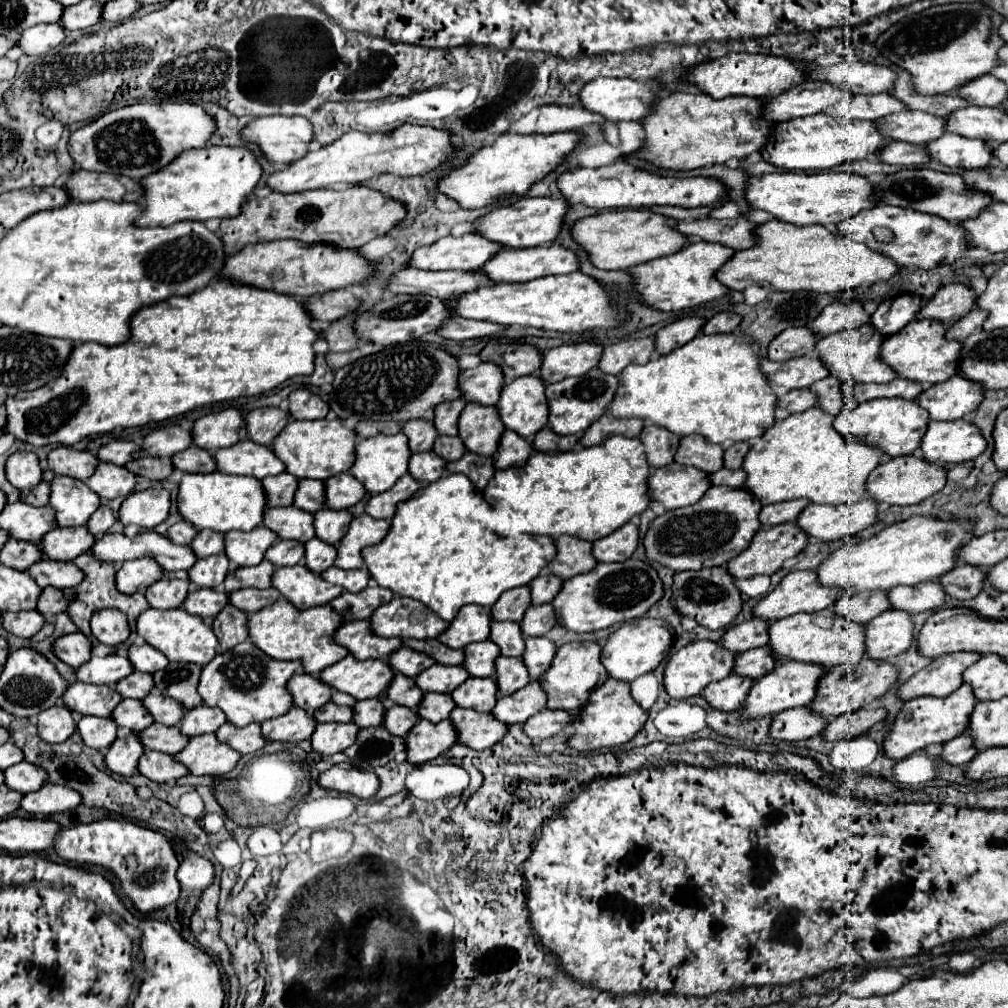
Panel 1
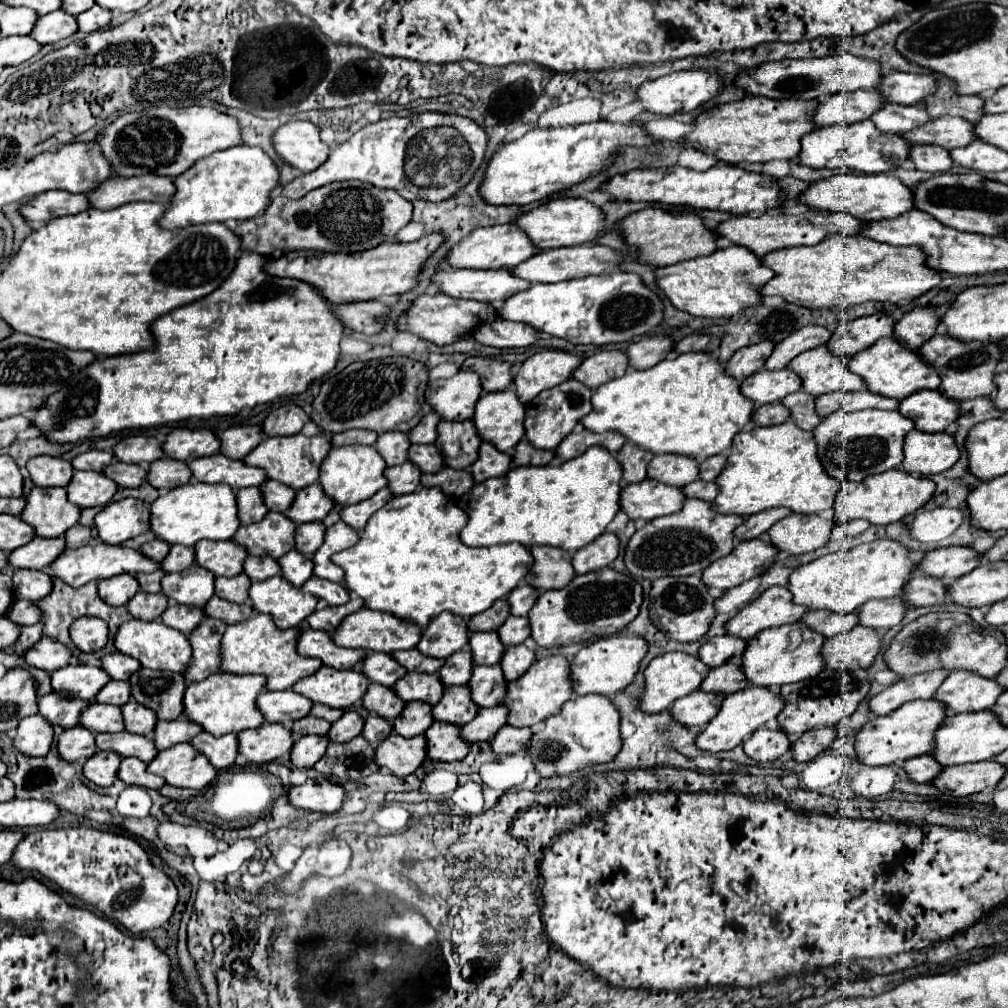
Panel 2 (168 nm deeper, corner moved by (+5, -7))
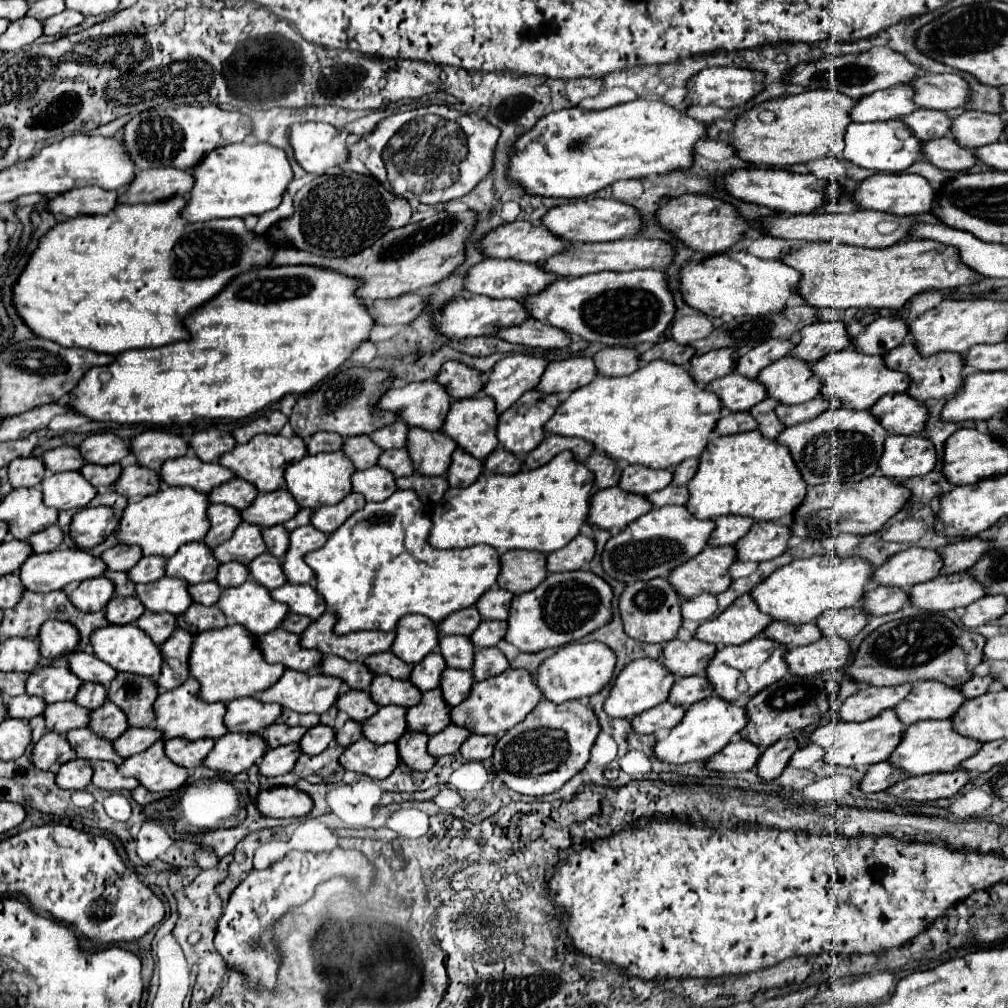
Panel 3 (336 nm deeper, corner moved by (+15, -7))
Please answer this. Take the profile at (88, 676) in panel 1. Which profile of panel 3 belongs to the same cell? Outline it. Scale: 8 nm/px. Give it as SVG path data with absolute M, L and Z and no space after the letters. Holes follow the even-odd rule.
M36 668L26 680L26 692L44 698L46 702L74 700L76 692L84 682L70 672L70 668Z

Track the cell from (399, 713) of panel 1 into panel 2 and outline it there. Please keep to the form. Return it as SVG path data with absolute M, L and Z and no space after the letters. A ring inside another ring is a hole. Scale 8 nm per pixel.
M368 716L364 720L364 728L362 728L362 736L370 742L370 744L378 744L380 740L384 740L388 734L392 732L392 724L380 716Z

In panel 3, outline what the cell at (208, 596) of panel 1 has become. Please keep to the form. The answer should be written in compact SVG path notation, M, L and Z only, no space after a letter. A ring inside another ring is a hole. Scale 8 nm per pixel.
M144 612L136 622L160 646L176 630L176 616L170 612Z

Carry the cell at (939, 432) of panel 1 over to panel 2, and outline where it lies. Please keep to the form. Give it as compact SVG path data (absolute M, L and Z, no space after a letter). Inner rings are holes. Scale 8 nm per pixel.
M910 430L904 442L902 468L908 474L932 476L946 472L960 458L960 452L950 434L928 434L920 430Z

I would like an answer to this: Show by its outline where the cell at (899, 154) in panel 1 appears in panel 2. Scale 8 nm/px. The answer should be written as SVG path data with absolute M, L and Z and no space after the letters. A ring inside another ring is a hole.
M916 144L910 150L910 160L918 170L924 172L948 172L954 166L950 152L936 144Z

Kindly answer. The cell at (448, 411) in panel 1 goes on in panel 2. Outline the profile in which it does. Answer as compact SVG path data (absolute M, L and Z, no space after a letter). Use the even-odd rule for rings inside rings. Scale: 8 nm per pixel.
M430 412L426 414L410 432L408 432L408 440L412 444L434 444L436 440L436 424L440 422L440 418Z

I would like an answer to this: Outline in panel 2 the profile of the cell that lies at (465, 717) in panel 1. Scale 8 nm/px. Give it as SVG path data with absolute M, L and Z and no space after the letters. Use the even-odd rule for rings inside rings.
M434 722L426 730L426 756L436 762L454 762L462 760L468 754L470 744L462 742L460 728L446 722Z

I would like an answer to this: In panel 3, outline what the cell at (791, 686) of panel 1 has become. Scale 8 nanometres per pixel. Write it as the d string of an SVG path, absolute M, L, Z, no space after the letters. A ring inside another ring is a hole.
M708 696L708 698L688 706L684 720L676 728L672 728L666 738L660 738L656 742L654 752L660 760L672 762L672 764L706 760L708 756L714 756L716 752L720 752L732 740L732 736L736 736L744 728L746 722L748 722L746 708L732 704L720 696Z

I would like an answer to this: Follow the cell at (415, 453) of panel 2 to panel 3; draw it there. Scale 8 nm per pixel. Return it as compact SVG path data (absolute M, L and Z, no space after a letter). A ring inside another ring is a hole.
M406 448L386 450L386 452L380 456L378 466L388 468L394 476L412 476L412 474L414 474L412 458L410 458L410 454L408 454Z

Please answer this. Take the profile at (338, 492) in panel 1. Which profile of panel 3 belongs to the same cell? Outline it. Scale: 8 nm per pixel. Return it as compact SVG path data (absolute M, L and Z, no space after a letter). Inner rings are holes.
M280 488L276 492L266 492L258 496L252 502L252 508L242 510L242 520L260 528L270 528L288 522L298 514L298 510L300 506L296 504L294 496L286 488Z

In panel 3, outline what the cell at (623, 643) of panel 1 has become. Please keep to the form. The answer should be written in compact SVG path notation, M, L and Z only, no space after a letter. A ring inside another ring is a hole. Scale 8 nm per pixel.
M574 642L562 646L552 658L544 660L538 668L538 686L544 692L544 698L550 702L566 702L582 696L592 696L600 692L614 676L616 652L602 642Z

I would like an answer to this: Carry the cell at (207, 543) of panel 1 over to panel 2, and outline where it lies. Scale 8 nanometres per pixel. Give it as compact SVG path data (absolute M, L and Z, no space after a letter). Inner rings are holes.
M176 544L170 548L168 556L160 562L162 572L172 574L172 572L182 572L194 564L194 550L192 548L182 548L182 544Z

